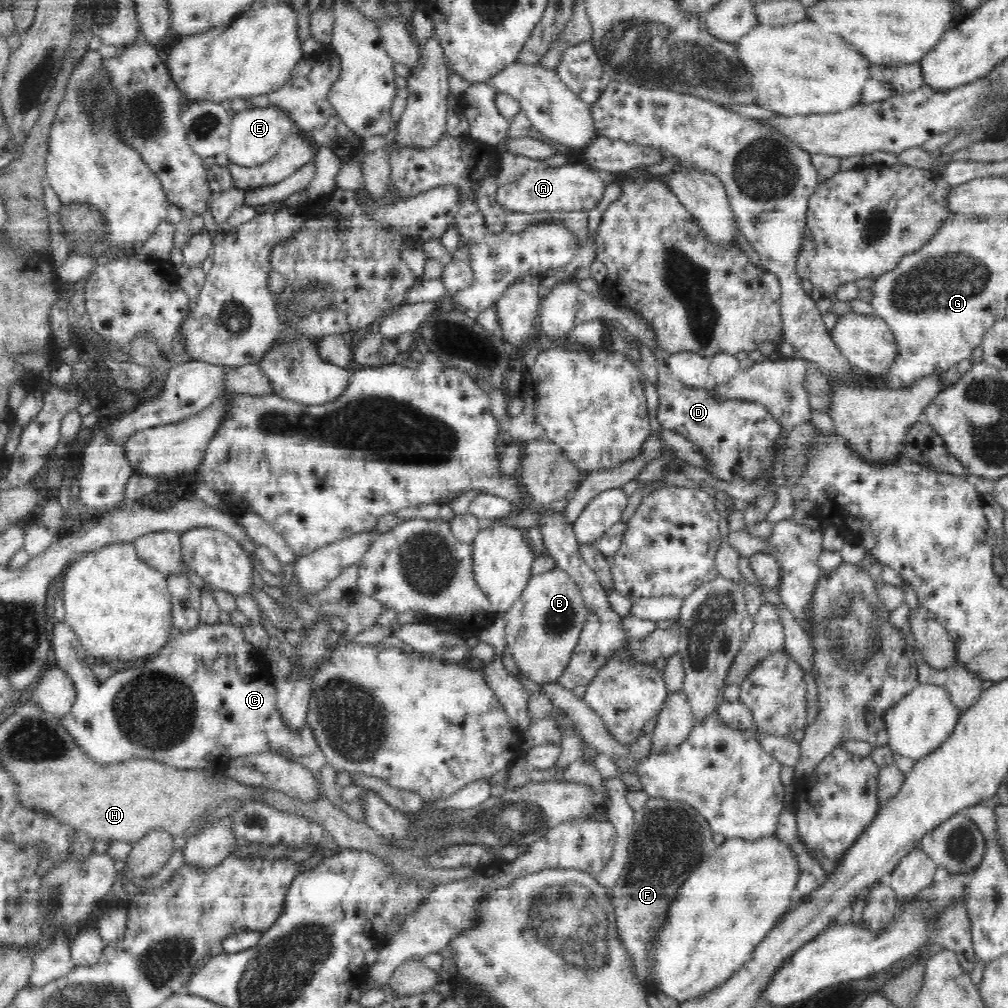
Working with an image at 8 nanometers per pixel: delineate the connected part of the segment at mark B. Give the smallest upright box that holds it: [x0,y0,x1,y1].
[501,566,590,683]

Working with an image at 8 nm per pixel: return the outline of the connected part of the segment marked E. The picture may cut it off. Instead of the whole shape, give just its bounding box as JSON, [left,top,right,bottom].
[226,105,295,167]

